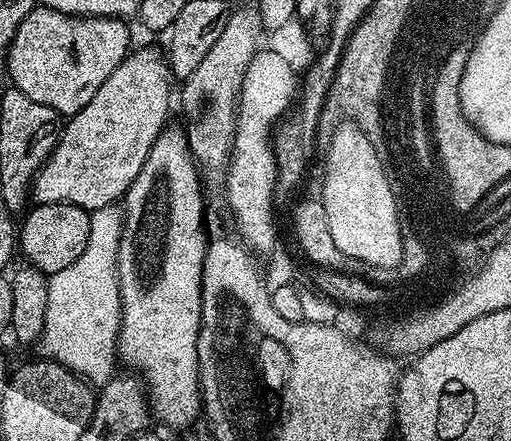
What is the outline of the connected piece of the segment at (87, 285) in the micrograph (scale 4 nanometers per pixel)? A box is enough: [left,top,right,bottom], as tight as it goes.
[39,205,122,385]

